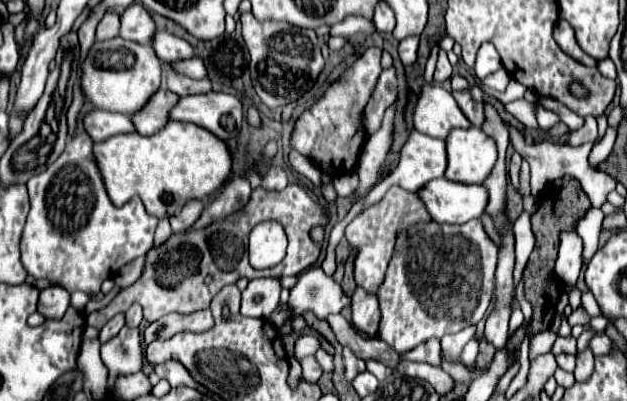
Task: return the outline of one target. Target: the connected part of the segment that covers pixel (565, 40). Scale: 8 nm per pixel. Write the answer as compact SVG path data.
M558 20L553 37L558 46L560 46L568 56L572 56L574 60L578 60L578 62L582 62L582 64L586 64L586 66L596 66L596 60L592 60L592 58L590 58L586 52L582 52L582 48L578 46L574 30L566 20Z

